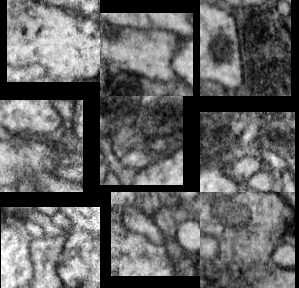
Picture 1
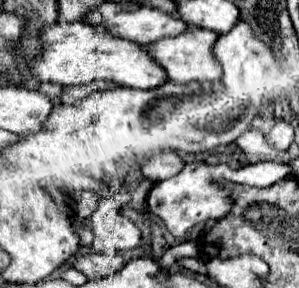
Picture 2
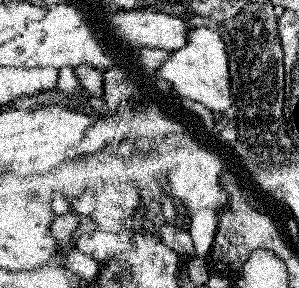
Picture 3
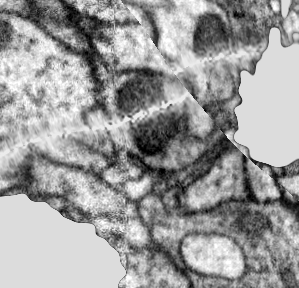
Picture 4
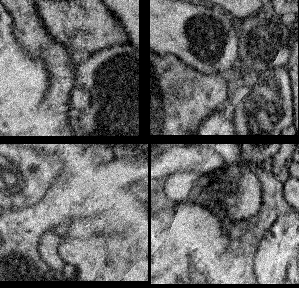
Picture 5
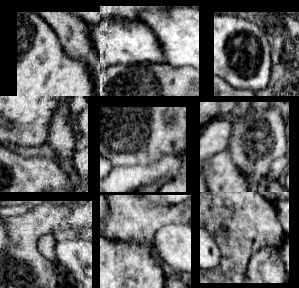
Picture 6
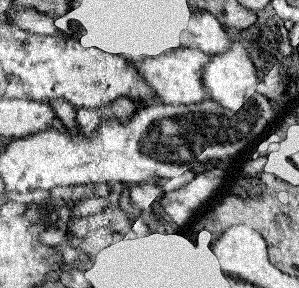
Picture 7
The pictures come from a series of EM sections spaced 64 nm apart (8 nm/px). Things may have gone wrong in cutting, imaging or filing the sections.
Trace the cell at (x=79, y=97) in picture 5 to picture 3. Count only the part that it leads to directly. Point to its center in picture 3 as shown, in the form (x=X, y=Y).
(x=93, y=81)

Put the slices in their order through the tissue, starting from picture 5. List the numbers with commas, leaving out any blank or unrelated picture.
5, 6, 4, 1, 3, 7, 2

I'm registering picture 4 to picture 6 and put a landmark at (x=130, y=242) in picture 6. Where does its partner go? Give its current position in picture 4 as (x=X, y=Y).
(x=160, y=244)

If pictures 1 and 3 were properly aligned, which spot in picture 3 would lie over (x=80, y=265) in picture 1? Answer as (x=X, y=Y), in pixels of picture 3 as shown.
(x=100, y=236)

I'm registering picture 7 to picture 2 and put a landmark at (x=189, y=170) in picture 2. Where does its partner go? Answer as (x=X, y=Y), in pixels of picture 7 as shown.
(x=204, y=180)

